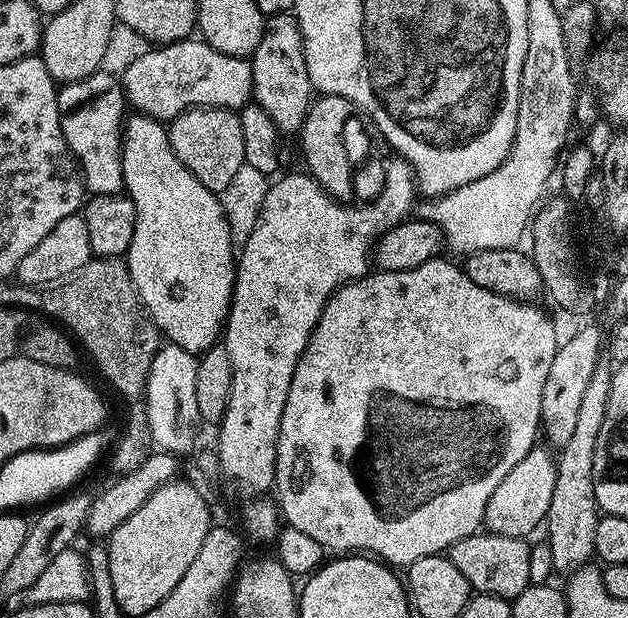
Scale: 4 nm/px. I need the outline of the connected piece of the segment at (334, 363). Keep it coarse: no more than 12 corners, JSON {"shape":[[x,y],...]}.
{"shape":[[459,265],[330,295],[273,491],[334,554],[483,527],[560,335]]}

